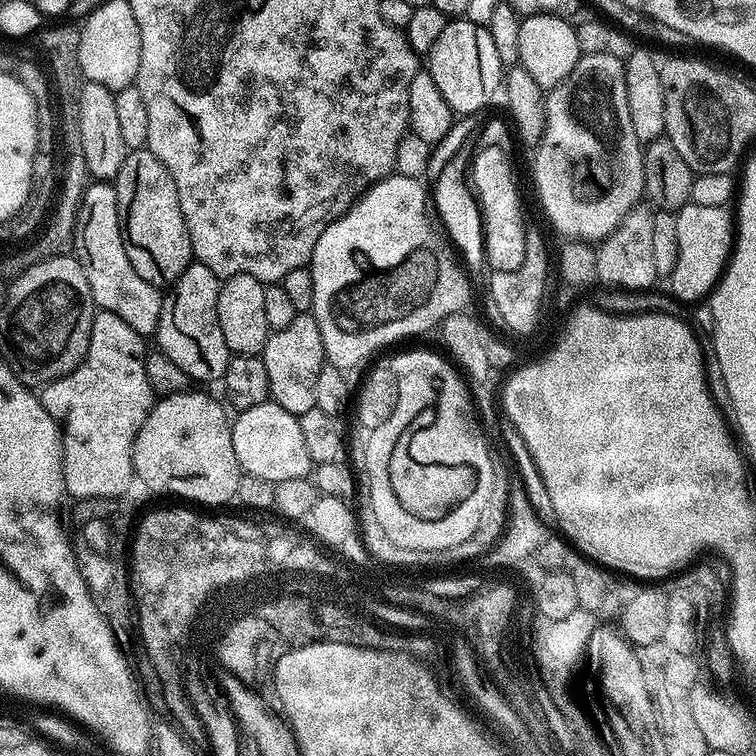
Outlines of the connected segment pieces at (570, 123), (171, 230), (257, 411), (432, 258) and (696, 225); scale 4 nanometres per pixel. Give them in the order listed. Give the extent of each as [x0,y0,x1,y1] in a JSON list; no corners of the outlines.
[[532,55,644,241],[114,147,194,289],[232,402,313,486],[310,176,472,368],[670,204,734,300]]

